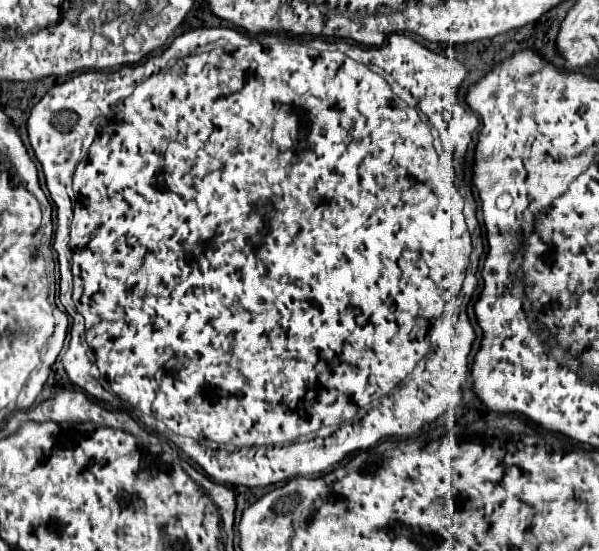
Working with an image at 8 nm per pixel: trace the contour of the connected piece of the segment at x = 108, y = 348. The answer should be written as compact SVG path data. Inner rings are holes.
M203 27L187 31L178 36L165 52L149 58L145 64L123 66L121 70L115 70L115 72L83 72L79 76L73 76L73 78L57 84L31 110L31 116L27 120L29 144L35 152L35 158L41 162L41 168L45 174L45 184L47 184L47 190L51 192L51 198L55 202L57 212L57 229L52 247L57 252L59 266L65 266L65 270L69 270L69 274L73 274L73 290L69 290L69 298L73 300L73 308L77 310L77 314L81 314L81 318L83 318L85 346L89 350L93 350L93 358L87 358L87 354L81 354L81 346L77 346L77 322L75 322L73 324L73 338L71 338L69 347L63 356L63 366L65 366L69 380L75 386L83 388L87 394L91 394L95 400L109 402L111 406L119 408L119 398L121 398L123 402L127 402L131 408L139 410L141 414L155 416L155 420L161 420L167 426L167 430L171 430L175 434L173 442L191 460L195 460L205 470L205 474L209 474L209 478L213 478L219 484L249 486L249 488L287 482L295 476L327 474L327 472L335 470L349 454L353 454L357 450L367 450L367 448L375 446L379 440L385 440L389 437L406 440L413 434L417 434L423 424L439 418L449 408L455 408L461 404L461 386L467 376L467 356L469 356L471 344L475 340L475 331L465 310L455 317L449 317L445 312L441 316L441 310L445 308L445 300L435 286L435 276L445 276L445 270L441 270L441 268L467 268L469 254L473 249L469 230L467 230L467 224L465 224L463 217L465 217L464 209L476 209L477 206L470 185L465 179L464 162L465 152L471 142L471 134L479 126L479 118L473 112L469 112L465 106L461 106L461 102L457 98L459 86L467 76L465 66L456 58L447 58L447 56L441 56L441 54L427 50L425 46L421 46L419 42L415 42L403 34L393 34L383 46L367 48L367 50L358 44L348 44L344 40L339 40L337 50L333 50L333 42L323 37L315 37L309 41L297 41L297 39L284 34L275 33L274 35L266 32L264 39L265 44L262 44L263 38L260 38L260 42L258 42L235 29L226 27ZM69 184L73 188L75 202L71 202L71 198L67 196ZM429 314L433 314L433 322L437 318L441 318L441 321L434 326L429 326Z

